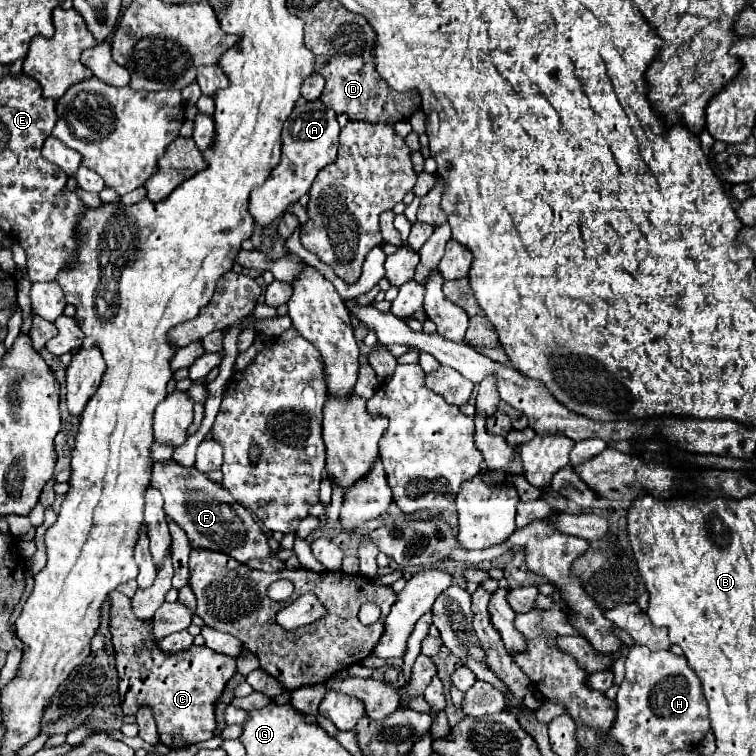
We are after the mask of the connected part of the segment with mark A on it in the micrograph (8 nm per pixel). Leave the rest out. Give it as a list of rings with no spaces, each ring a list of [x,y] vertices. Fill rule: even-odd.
[[[308,101],[304,107],[294,107],[294,111],[284,121],[280,163],[272,169],[266,183],[250,193],[248,213],[260,227],[266,227],[272,221],[280,219],[290,205],[298,203],[300,197],[310,191],[310,185],[318,171],[336,161],[338,135],[340,125],[336,121],[336,113],[324,107],[320,101]]]

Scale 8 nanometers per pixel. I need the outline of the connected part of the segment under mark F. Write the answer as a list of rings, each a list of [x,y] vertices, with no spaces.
[[[158,461],[152,467],[150,485],[156,487],[164,497],[164,511],[172,521],[182,527],[192,547],[204,547],[226,553],[240,563],[248,559],[262,559],[270,555],[266,533],[260,529],[254,515],[244,509],[220,483],[210,481],[204,473],[194,467],[182,467],[176,461]]]

